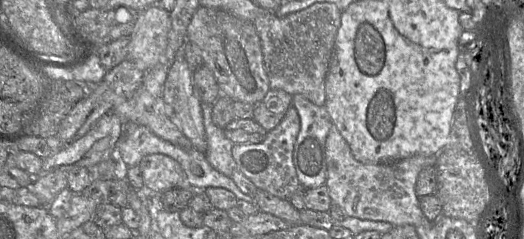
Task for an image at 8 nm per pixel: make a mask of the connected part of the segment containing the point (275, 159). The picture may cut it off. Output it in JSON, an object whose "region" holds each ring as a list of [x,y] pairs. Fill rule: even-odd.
{"region":[[[290,106],[281,122],[272,130],[268,131],[265,139],[258,144],[233,144],[232,156],[237,168],[261,190],[284,200],[290,200],[295,191],[301,187],[293,164],[293,149],[296,138],[300,131],[300,118],[294,106]]]}

